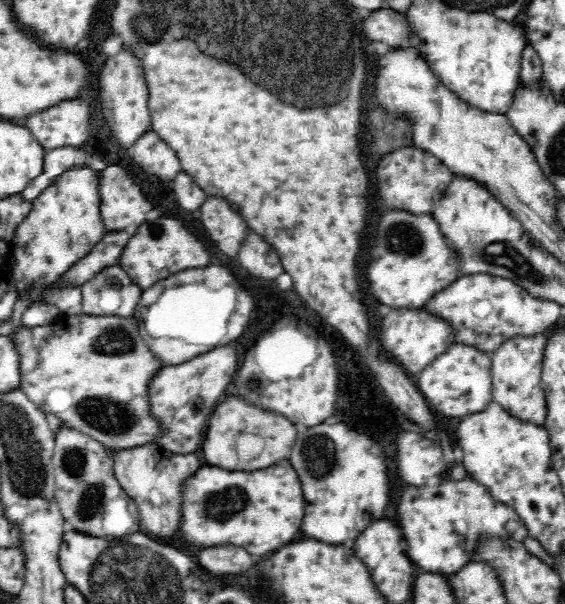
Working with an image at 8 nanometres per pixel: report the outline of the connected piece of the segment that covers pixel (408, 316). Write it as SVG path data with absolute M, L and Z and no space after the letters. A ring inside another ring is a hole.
M397 308L383 318L383 348L393 354L407 372L421 372L455 344L455 327L443 315L423 308Z

